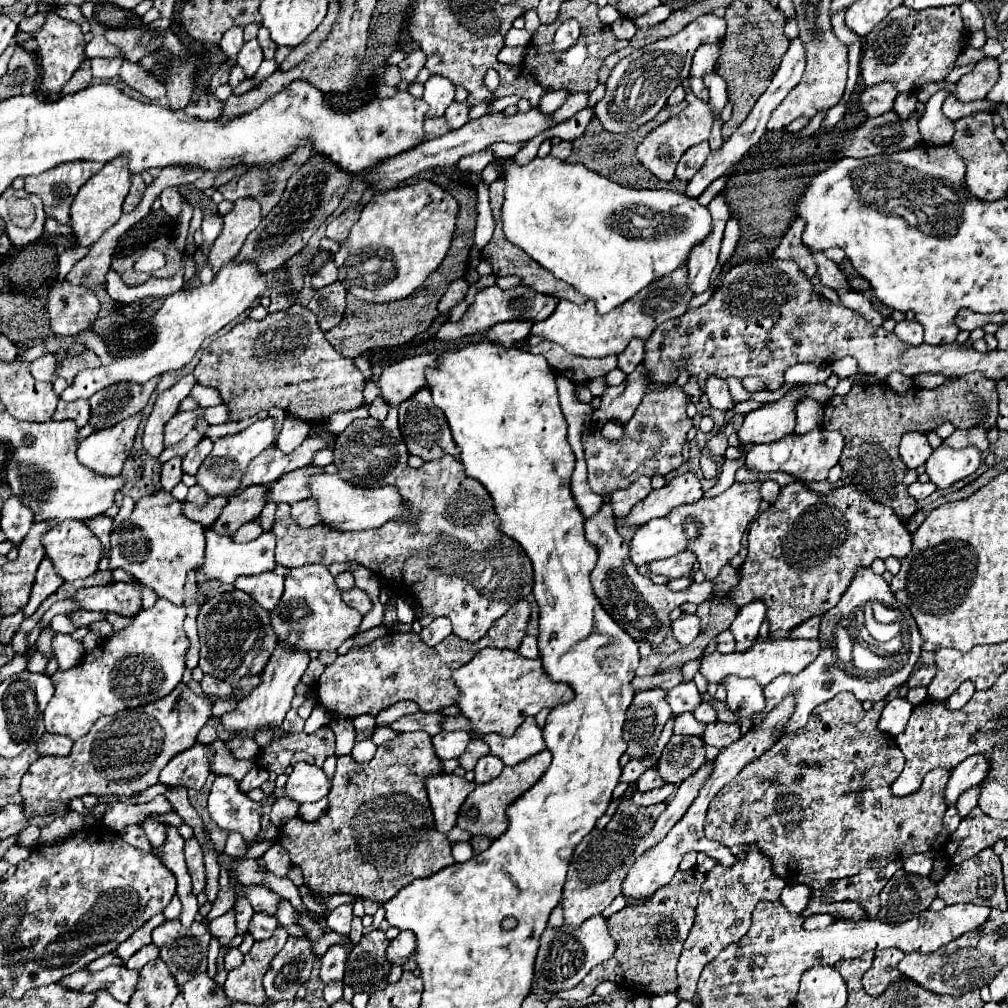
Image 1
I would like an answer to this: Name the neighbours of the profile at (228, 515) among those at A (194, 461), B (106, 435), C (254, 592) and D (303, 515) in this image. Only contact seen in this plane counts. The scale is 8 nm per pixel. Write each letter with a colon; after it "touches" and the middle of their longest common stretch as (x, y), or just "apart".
A: apart
B: apart
C: apart
D: apart

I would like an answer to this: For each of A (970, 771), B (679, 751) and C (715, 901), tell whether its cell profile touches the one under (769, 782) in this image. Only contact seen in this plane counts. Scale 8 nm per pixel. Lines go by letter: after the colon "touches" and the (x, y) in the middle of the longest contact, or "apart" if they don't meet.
A: touches (943, 790)
B: apart
C: touches (768, 856)

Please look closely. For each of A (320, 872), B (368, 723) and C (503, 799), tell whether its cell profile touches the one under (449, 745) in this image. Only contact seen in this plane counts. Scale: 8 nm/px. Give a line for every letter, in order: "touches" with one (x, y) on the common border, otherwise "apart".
A: touches (433, 749)
B: apart
C: apart

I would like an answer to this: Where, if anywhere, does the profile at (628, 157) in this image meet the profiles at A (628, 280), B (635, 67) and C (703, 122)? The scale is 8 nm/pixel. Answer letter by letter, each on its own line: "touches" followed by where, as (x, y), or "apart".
A: touches (613, 180)
B: touches (613, 132)
C: touches (647, 134)

